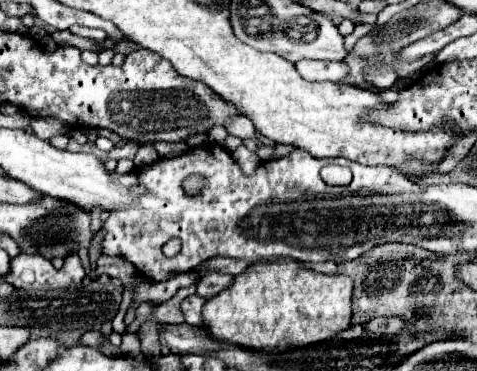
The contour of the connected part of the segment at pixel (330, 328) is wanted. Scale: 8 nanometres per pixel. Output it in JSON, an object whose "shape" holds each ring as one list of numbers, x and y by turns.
{"shape":[[281,258,277,262,257,262,247,272,235,276,233,284,227,290,213,296,203,306,203,326,209,330,209,334,213,334,213,338,237,344,247,350,285,352,293,348,313,346,319,342,327,342,341,330,349,328,351,294,353,294,353,280,349,276,319,274,301,268,299,262,291,258]]}

